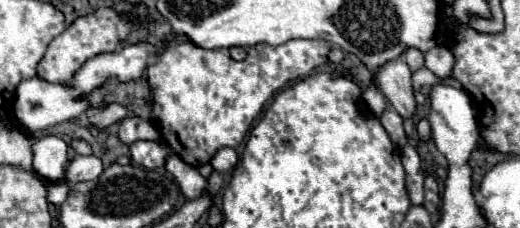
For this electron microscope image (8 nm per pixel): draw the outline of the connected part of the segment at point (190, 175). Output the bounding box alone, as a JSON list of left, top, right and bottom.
[165,154,205,200]

